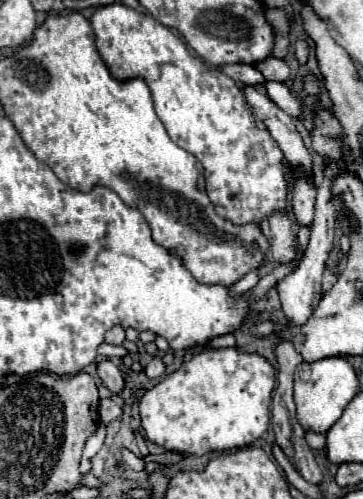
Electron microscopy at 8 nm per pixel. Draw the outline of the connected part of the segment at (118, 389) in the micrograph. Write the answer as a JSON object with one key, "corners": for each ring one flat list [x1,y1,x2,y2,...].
{"corners":[[101,360,97,366,97,374,103,382,103,386,111,392,111,394,121,394,125,388,125,380,121,370,111,362,111,360]]}

